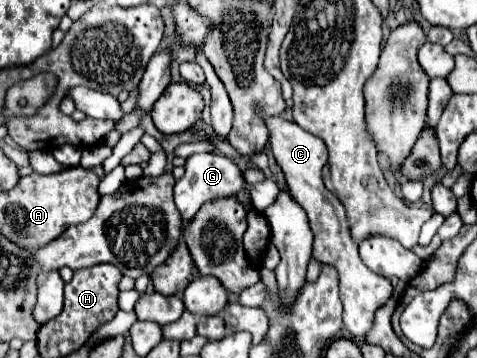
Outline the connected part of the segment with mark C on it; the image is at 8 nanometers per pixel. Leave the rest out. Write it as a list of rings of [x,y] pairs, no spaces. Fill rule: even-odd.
[[[264,115],[262,117],[268,129],[268,141],[272,147],[272,153],[276,157],[278,167],[282,169],[288,189],[294,197],[294,201],[306,211],[310,219],[310,229],[314,233],[314,251],[312,257],[320,265],[330,265],[338,271],[338,289],[340,299],[344,305],[344,329],[352,335],[366,335],[366,331],[372,327],[374,311],[380,309],[392,295],[392,285],[382,275],[372,273],[358,255],[358,245],[352,241],[348,231],[348,219],[344,205],[324,187],[322,183],[322,167],[326,165],[328,151],[320,137],[300,129],[294,121],[286,121],[278,115]]]

